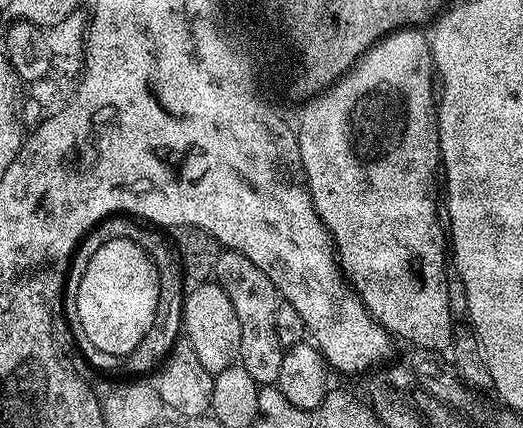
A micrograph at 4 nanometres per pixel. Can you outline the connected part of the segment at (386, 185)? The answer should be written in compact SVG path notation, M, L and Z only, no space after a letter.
M413 26L402 28L396 32L390 32L388 36L383 37L382 40L378 40L376 44L373 44L366 50L357 60L356 64L354 64L344 76L330 85L328 89L319 93L313 100L308 100L300 105L299 112L301 112L301 117L295 120L295 131L297 133L297 141L299 142L299 150L301 151L303 170L305 171L305 182L309 185L309 193L313 199L313 208L319 214L323 226L333 238L333 247L337 254L337 263L340 264L341 271L345 273L345 278L349 281L350 288L352 288L353 291L357 293L359 299L365 303L365 309L385 327L386 332L392 334L394 337L402 336L403 339L410 340L410 342L413 343L410 345L416 346L421 350L438 350L437 348L448 349L453 343L455 323L453 324L453 312L449 309L449 276L445 273L445 264L447 268L447 232L443 227L442 217L441 220L437 217L437 200L439 204L439 169L442 167L442 162L441 143L439 142L439 130L437 129L437 104L435 103L435 69L433 66L433 55L429 49L428 35Z

